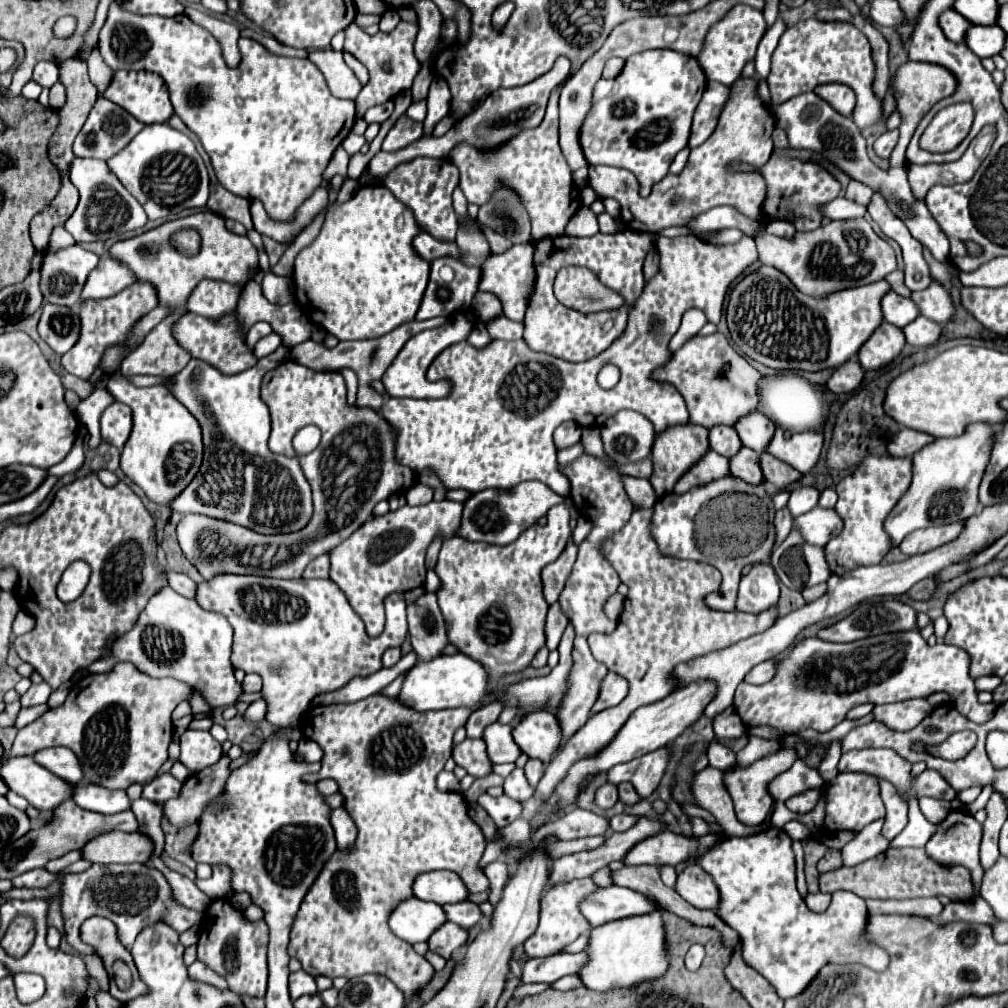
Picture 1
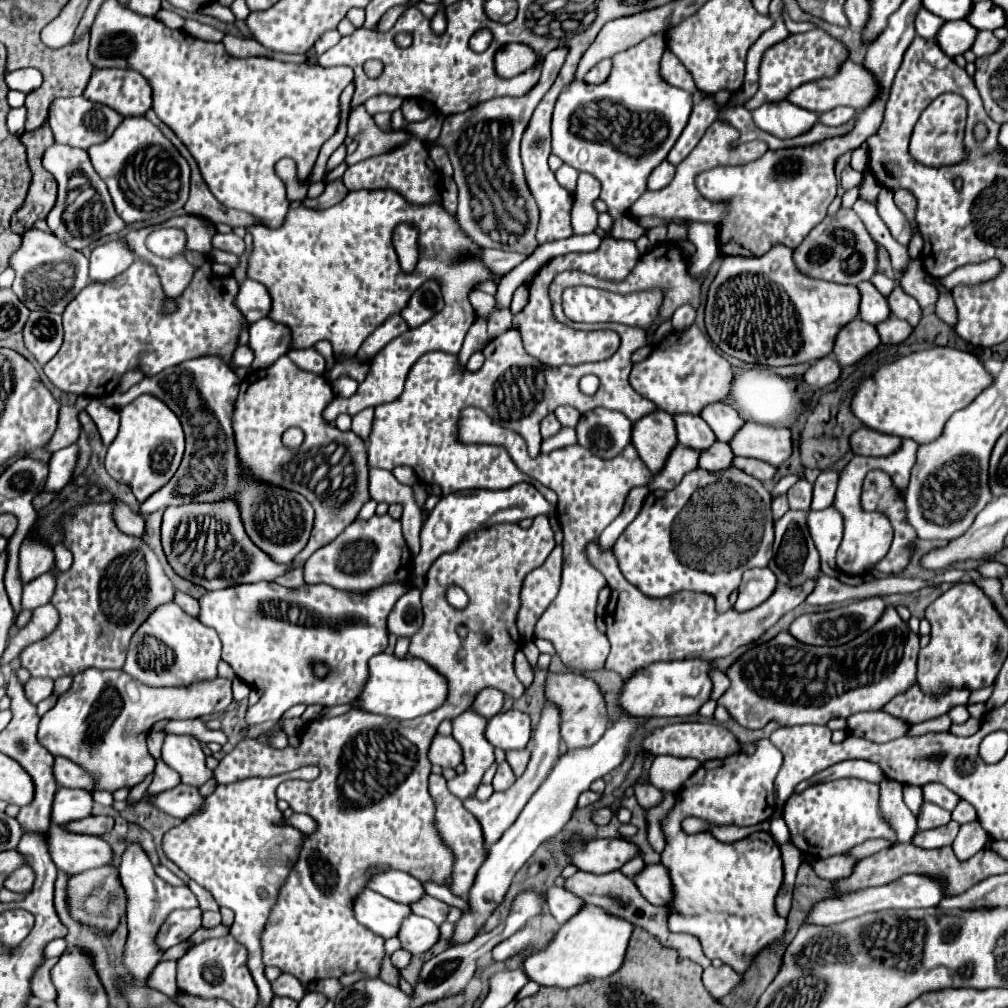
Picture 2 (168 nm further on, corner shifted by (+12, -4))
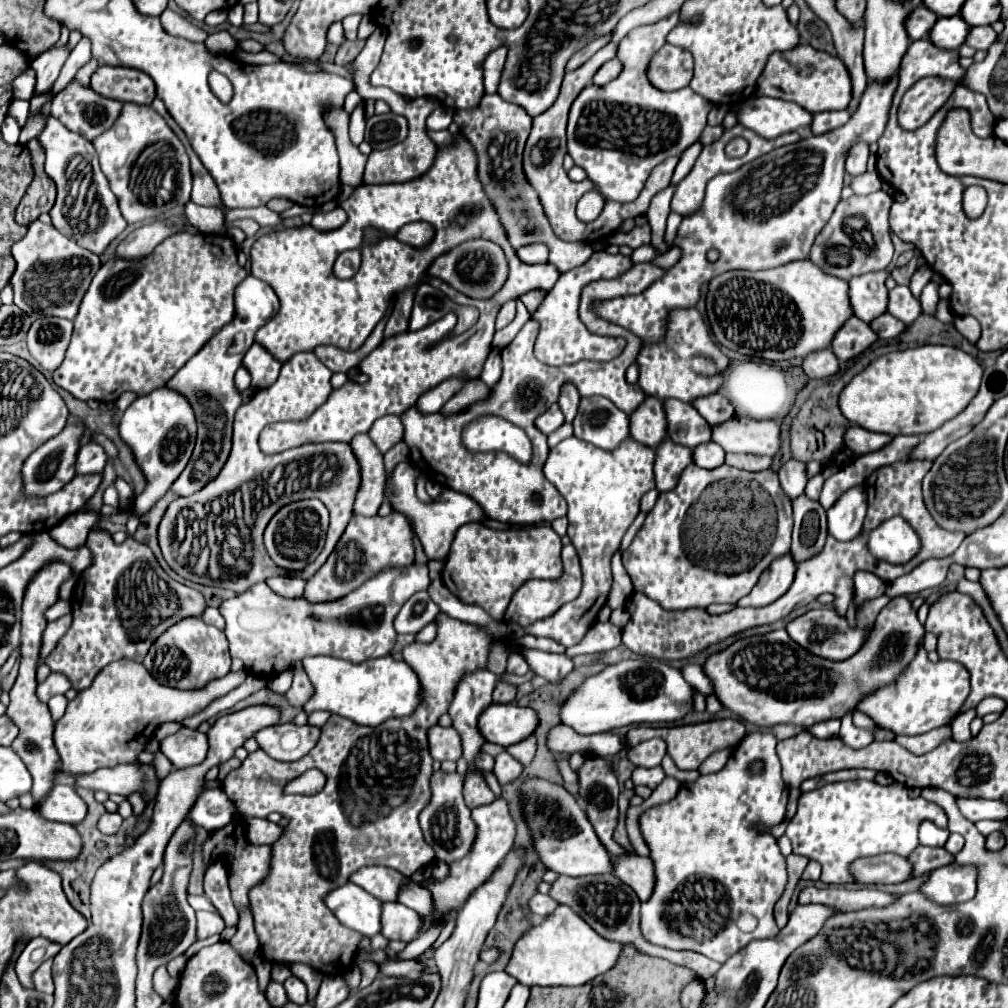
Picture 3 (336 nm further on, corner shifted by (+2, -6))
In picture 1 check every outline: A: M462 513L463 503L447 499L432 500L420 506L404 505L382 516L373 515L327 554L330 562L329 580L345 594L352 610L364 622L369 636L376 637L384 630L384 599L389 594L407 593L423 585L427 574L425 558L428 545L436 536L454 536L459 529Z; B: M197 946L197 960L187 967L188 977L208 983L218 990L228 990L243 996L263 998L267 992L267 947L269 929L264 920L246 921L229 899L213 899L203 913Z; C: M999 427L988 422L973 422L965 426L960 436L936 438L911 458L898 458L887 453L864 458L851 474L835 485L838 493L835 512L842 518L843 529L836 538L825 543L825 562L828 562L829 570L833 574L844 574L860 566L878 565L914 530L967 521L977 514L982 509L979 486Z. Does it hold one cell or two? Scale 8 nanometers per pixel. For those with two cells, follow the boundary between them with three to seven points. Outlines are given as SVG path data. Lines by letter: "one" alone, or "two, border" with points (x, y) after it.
A: one
B: two, border (197, 960), (215, 971), (227, 983), (229, 988)
C: two, border (912, 457), (911, 482), (883, 521), (883, 528), (891, 539), (893, 547)

